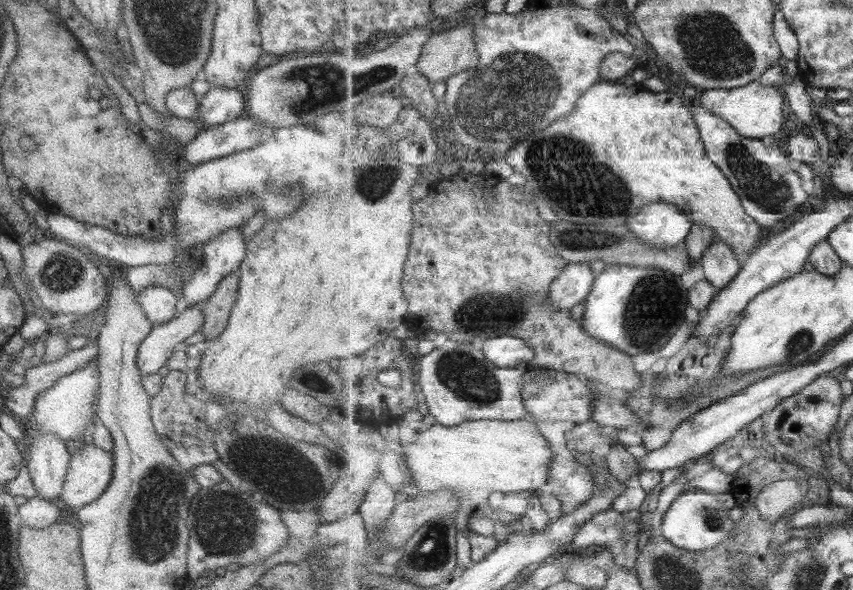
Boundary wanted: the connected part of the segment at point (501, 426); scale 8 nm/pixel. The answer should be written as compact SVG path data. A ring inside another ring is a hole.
M530 418L521 420L476 420L467 421L459 426L448 427L435 423L431 429L421 431L415 441L410 444L400 444L397 448L405 454L405 464L409 469L412 483L410 487L414 491L427 492L439 489L453 489L459 495L461 505L459 508L457 530L468 530L467 520L473 514L473 510L479 506L485 506L486 501L493 492L521 492L531 490L538 492L543 486L549 485L548 479L550 458L555 457L551 448L547 446L547 440L539 432L539 428Z

